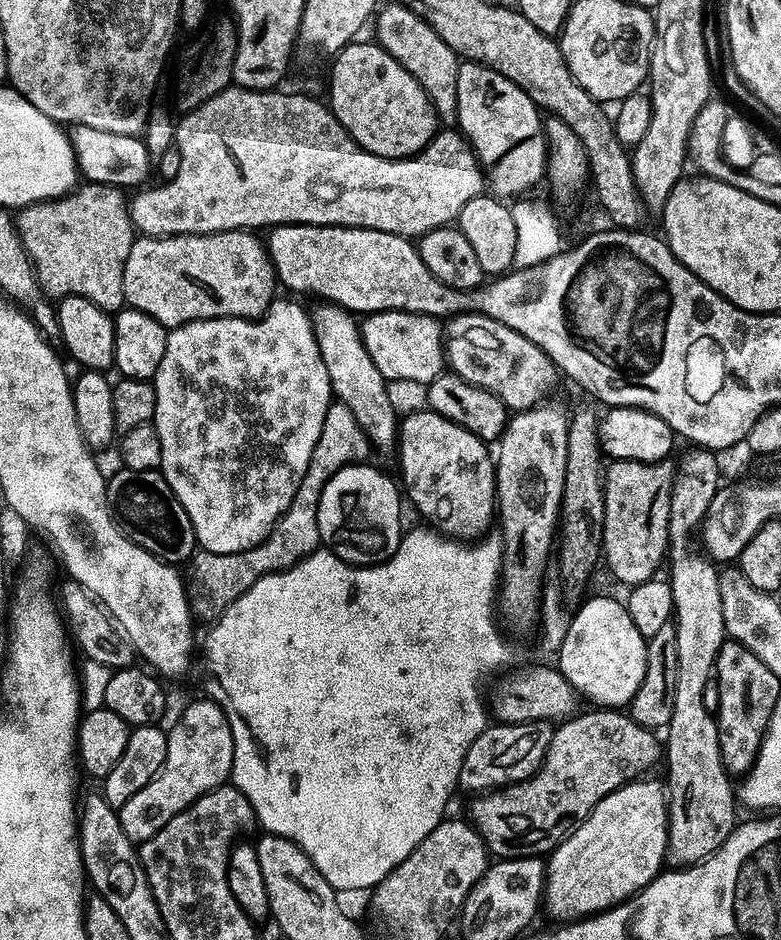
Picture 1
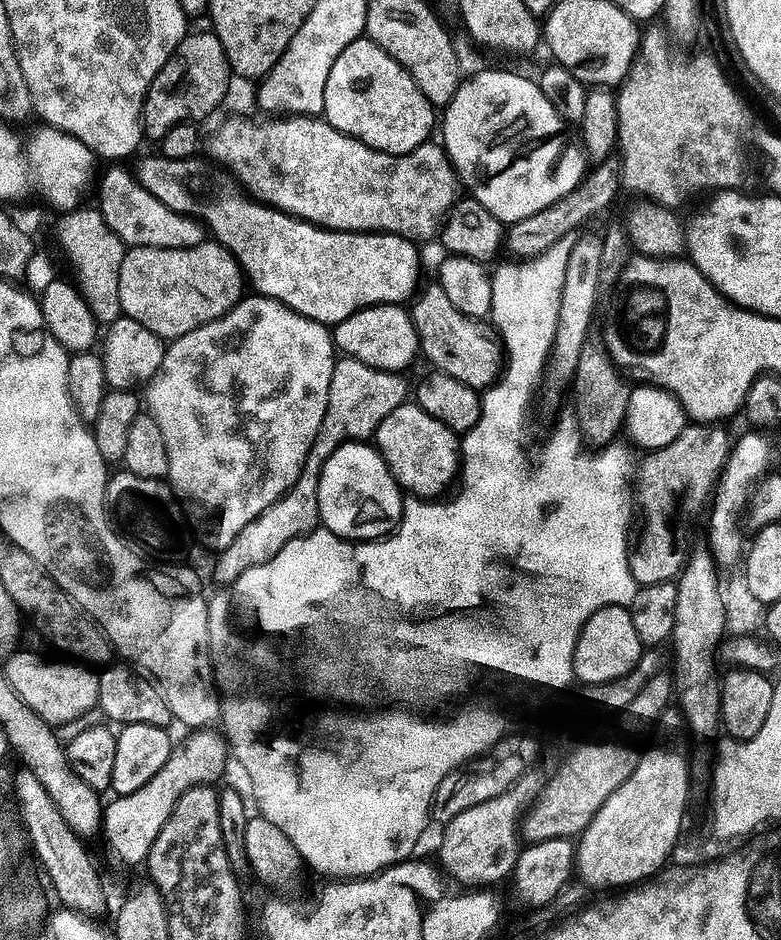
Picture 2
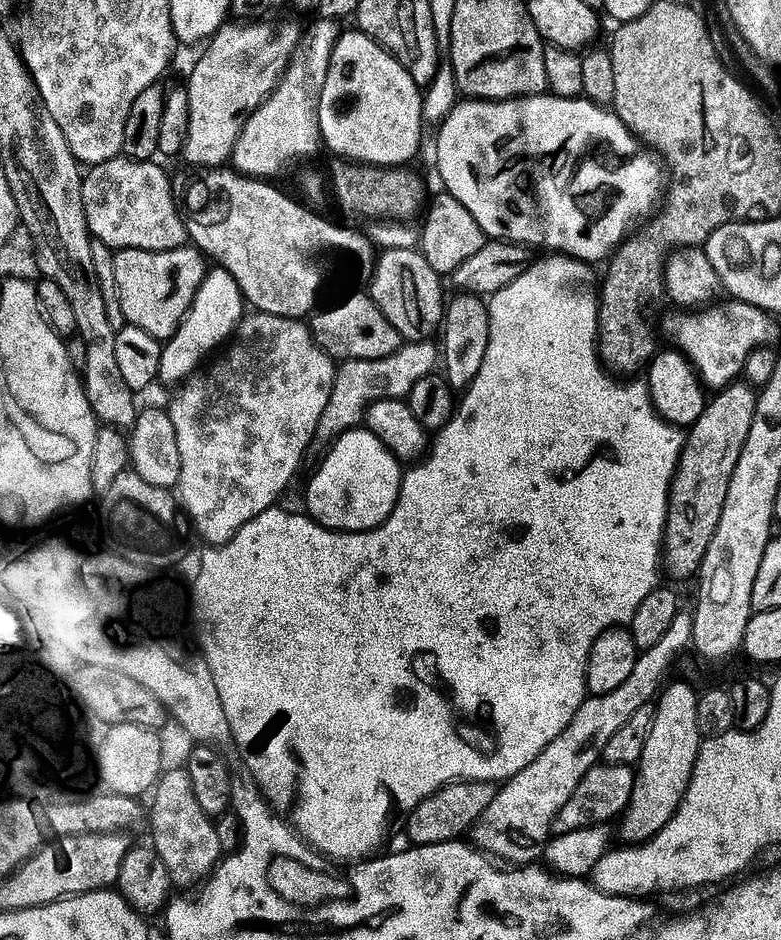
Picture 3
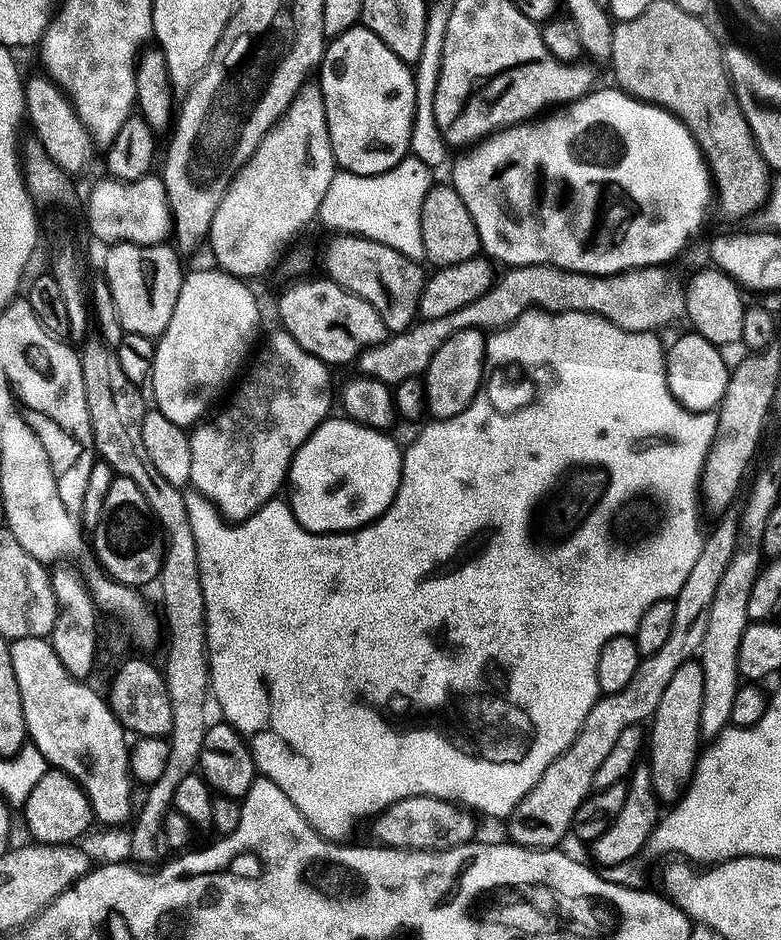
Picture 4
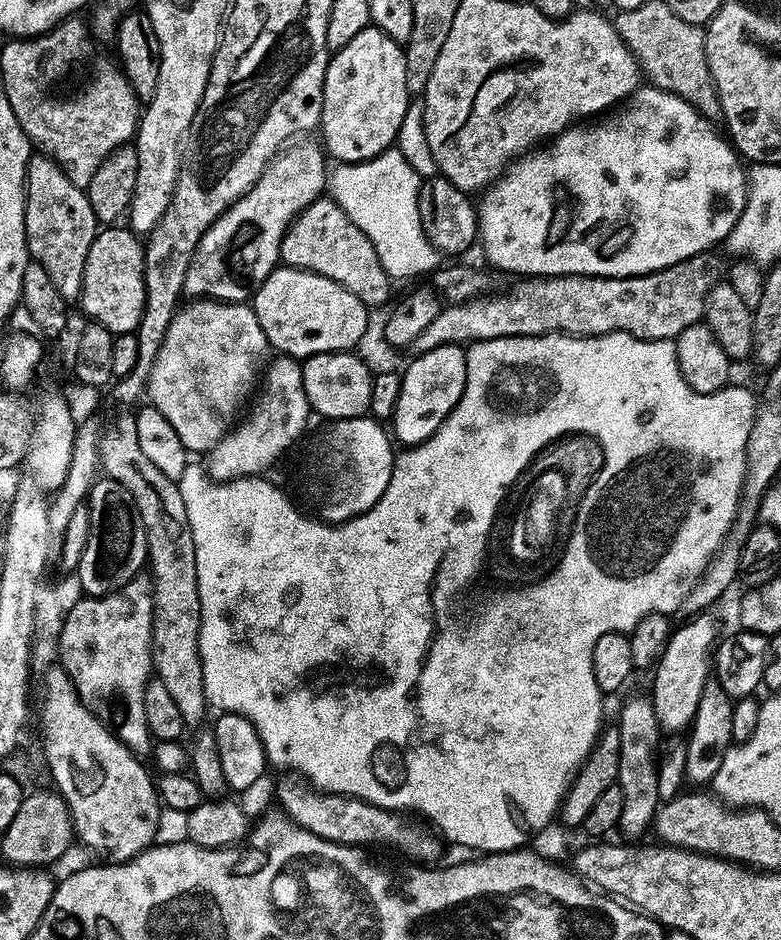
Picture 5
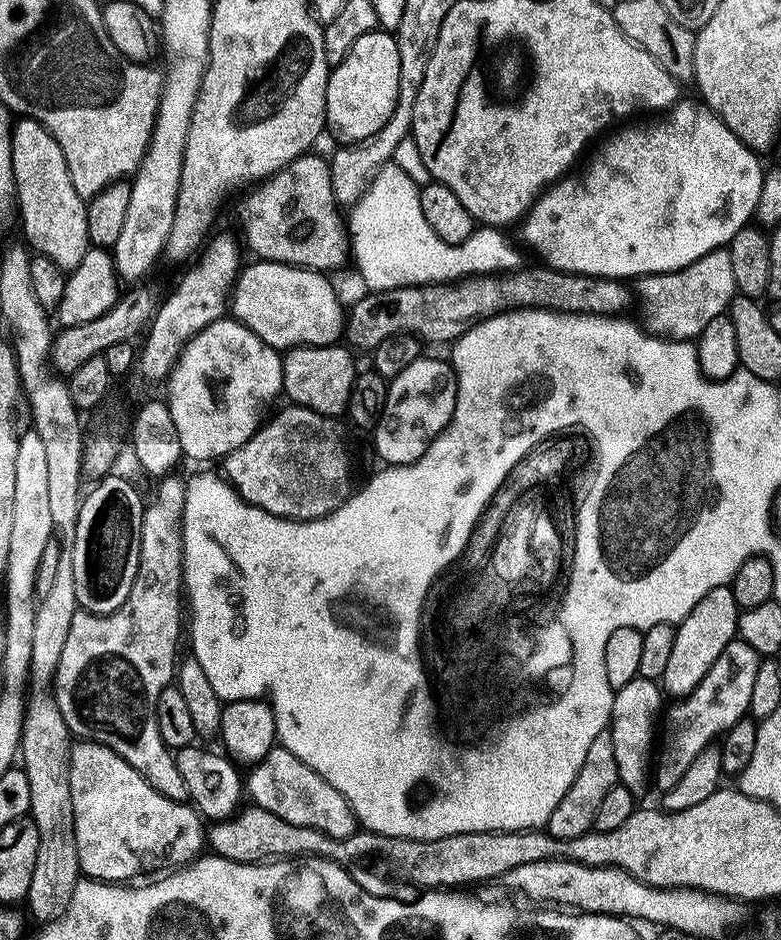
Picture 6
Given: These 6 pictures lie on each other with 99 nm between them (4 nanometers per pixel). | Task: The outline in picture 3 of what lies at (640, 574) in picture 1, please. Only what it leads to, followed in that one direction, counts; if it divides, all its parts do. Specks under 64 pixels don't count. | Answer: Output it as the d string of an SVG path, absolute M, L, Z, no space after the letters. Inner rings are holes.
M737 382L729 384L726 388L721 388L715 393L716 396L707 401L702 418L692 425L684 441L684 449L680 455L680 461L676 467L676 477L672 480L672 493L668 499L668 521L664 527L664 546L662 549L662 568L665 573L668 572L676 580L688 580L697 575L700 571L700 563L706 558L706 550L714 538L714 530L718 530L718 522L722 520L722 506L726 506L726 494L730 490L730 478L734 478L734 469L738 466L738 458L742 458L742 446L746 446L746 438L750 438L750 426L754 426L754 414L756 413L756 401L758 399L757 389L753 388L747 382Z

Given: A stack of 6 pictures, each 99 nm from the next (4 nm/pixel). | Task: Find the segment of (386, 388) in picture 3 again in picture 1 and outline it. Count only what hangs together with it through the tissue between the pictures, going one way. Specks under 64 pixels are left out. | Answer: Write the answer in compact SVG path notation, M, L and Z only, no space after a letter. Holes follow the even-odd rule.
M339 402L333 403L332 407L325 411L322 438L314 450L314 458L310 462L310 470L294 498L292 508L276 523L276 528L268 535L267 542L259 544L258 547L249 552L239 552L229 556L210 554L203 550L197 551L190 564L192 580L190 576L190 583L187 585L188 602L192 605L193 617L197 621L208 620L207 622L215 622L219 620L223 616L224 611L230 606L234 606L234 602L242 599L259 580L267 576L273 576L276 572L287 572L289 568L294 567L301 560L306 560L316 552L321 551L322 541L320 539L320 527L318 526L318 510L322 502L322 494L326 490L330 478L334 478L334 474L338 474L350 464L365 463L369 459L367 456L373 455L373 452L372 443L368 441L368 435L362 430L358 418L354 418L352 411L344 404Z

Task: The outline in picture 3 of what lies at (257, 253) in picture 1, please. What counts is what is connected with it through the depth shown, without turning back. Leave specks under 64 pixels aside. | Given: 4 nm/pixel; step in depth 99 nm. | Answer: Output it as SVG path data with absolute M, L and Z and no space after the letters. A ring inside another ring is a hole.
M195 247L170 250L172 256L146 250L117 251L114 259L114 278L125 321L138 330L146 330L161 342L171 340L186 314L192 309L194 298L206 275L206 260Z

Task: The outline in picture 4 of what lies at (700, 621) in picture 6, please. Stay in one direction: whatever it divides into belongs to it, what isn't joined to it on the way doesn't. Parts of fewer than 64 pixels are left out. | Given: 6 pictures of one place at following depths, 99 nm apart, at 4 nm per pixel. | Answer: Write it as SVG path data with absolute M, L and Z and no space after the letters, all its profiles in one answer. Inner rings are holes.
M691 662L682 666L671 679L666 694L662 697L662 704L654 719L651 721L650 746L652 742L652 782L654 790L661 801L676 802L687 792L692 782L692 775L696 773L696 761L702 755L702 737L700 734L700 715L704 701L704 675L702 666L698 662Z

